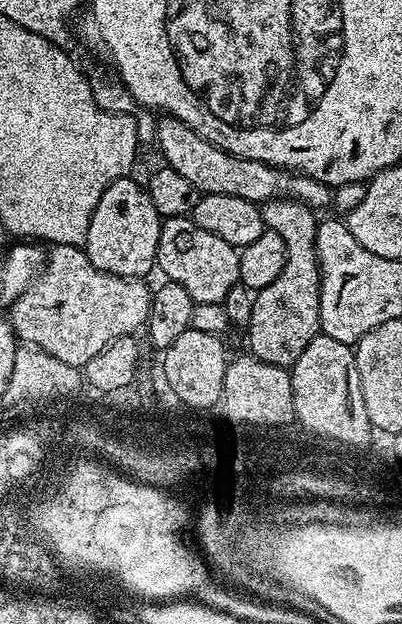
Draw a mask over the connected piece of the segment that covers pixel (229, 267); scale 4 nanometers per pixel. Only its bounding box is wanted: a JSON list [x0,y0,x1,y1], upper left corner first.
[155,216,240,305]

